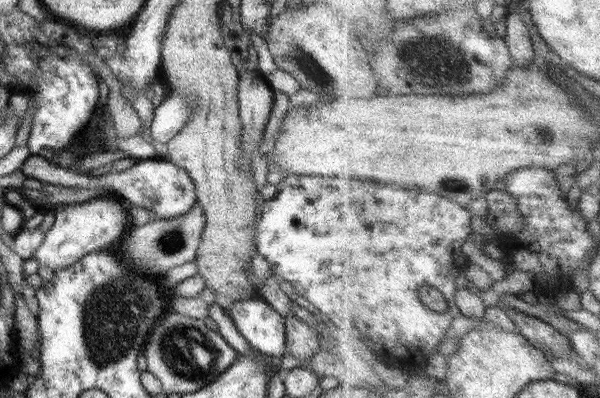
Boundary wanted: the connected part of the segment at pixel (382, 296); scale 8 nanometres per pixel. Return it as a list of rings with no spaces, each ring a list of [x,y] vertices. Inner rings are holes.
[[[288,175],[276,186],[277,193],[263,203],[263,214],[254,234],[257,242],[256,252],[269,261],[271,272],[279,274],[283,280],[291,283],[297,289],[299,296],[313,304],[319,314],[323,315],[325,321],[331,322],[333,320],[332,323],[339,326],[344,336],[351,336],[356,340],[365,341],[371,350],[375,350],[377,358],[389,365],[401,366],[410,373],[414,373],[415,368],[423,368],[425,371],[429,358],[439,354],[437,350],[441,348],[441,344],[446,340],[448,333],[453,330],[455,320],[463,316],[456,297],[460,289],[459,276],[465,273],[470,264],[467,254],[463,252],[463,244],[467,244],[469,234],[474,232],[471,227],[471,218],[474,215],[471,208],[467,208],[459,204],[458,201],[451,200],[439,193],[422,191],[407,186],[398,187],[394,184],[381,184],[379,181],[367,181],[361,178]],[[423,287],[435,287],[443,290],[451,310],[435,312],[431,306],[427,306],[421,298]]]

